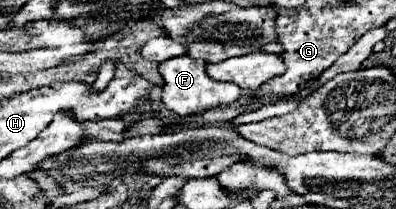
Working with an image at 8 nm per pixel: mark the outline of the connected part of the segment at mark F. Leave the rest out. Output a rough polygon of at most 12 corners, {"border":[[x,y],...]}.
{"border":[[204,60],[160,64],[162,102],[180,116],[232,106],[238,86],[208,78]]}

